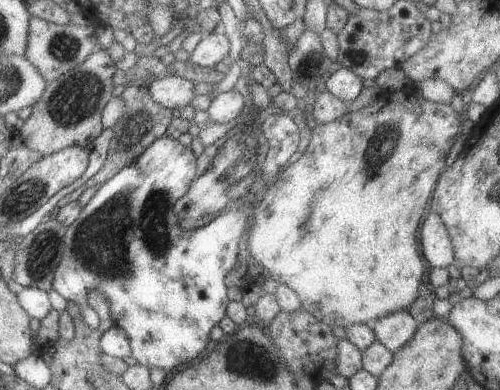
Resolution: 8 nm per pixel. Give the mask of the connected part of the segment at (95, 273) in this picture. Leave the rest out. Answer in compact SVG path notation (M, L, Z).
M169 135L159 138L157 142L143 156L135 162L135 164L125 167L119 175L112 178L105 185L102 185L97 192L97 196L93 198L89 204L84 207L79 220L69 227L67 235L67 254L63 259L62 265L59 267L58 276L54 284L54 288L68 301L75 301L81 310L83 316L87 318L87 324L97 328L100 325L100 314L90 303L90 294L95 290L105 292L111 300L112 313L116 324L125 329L131 344L133 344L133 357L143 366L149 368L162 368L166 372L171 372L175 368L183 367L187 362L193 362L195 358L203 355L203 352L209 348L213 330L217 325L221 325L223 320L227 318L228 308L231 304L229 298L229 286L227 286L227 276L229 272L239 264L239 254L241 254L241 246L243 242L247 242L249 238L249 230L251 230L251 222L255 224L255 220L251 220L253 208L243 208L241 212L227 212L221 216L221 222L211 222L205 228L197 230L187 230L181 226L180 216L175 210L177 203L190 191L197 178L197 168L199 168L199 156L193 152L193 148L185 146L181 140L171 138Z

